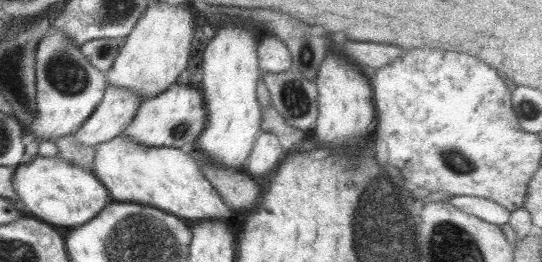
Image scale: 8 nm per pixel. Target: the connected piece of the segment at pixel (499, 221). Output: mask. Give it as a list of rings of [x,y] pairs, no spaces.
[[[459,195],[459,197],[453,197],[451,203],[461,211],[476,215],[483,221],[488,221],[495,225],[505,225],[511,217],[511,212],[508,209],[505,209],[505,207],[492,199],[484,197]]]

